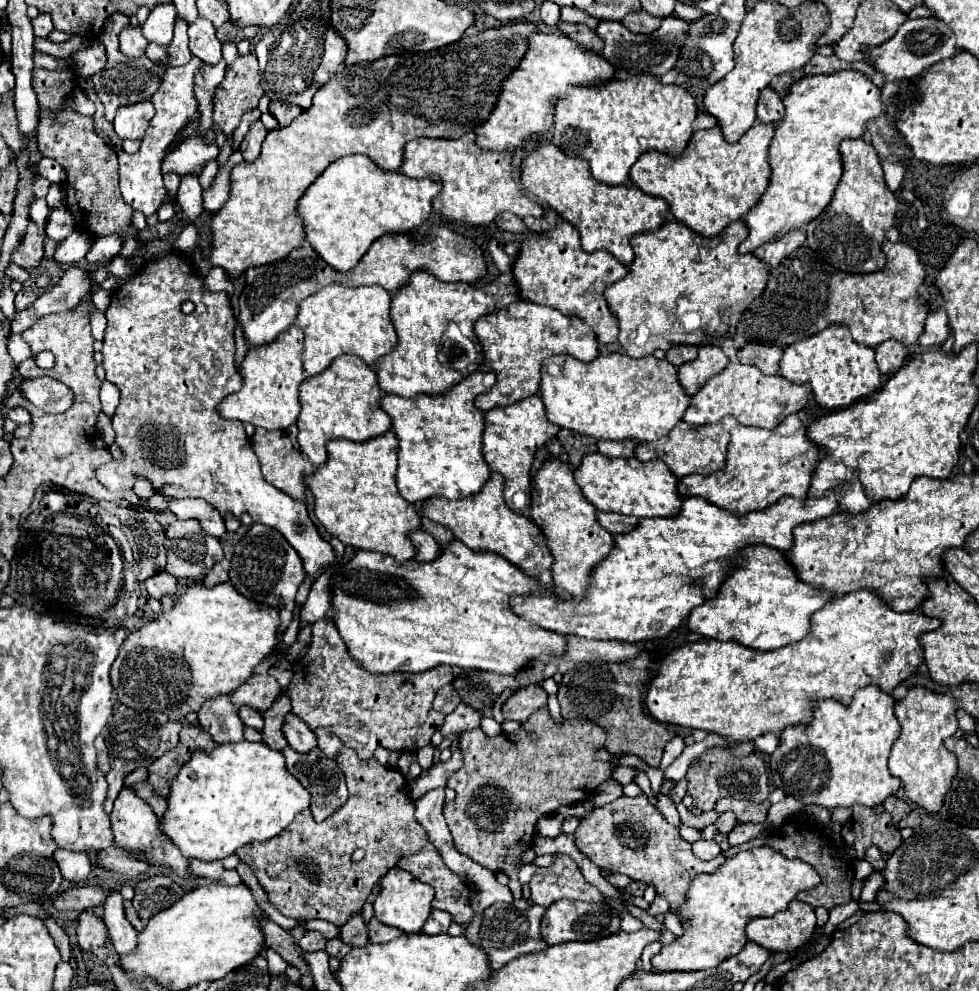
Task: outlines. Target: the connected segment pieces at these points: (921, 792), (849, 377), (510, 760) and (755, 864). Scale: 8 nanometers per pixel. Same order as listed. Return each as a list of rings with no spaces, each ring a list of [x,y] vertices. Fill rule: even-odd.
[[[911,686],[907,696],[895,702],[895,716],[901,724],[901,734],[891,748],[889,770],[903,782],[909,800],[923,806],[927,812],[937,812],[941,808],[953,774],[957,772],[955,754],[943,746],[943,740],[959,728],[955,710],[957,702],[951,692],[931,692],[925,686]]]
[[[831,324],[825,330],[787,346],[781,358],[781,376],[795,384],[809,382],[815,394],[815,402],[827,410],[847,408],[853,402],[871,396],[881,388],[881,372],[875,362],[875,350],[857,344],[847,326]]]
[[[547,706],[539,708],[529,716],[527,722],[521,724],[521,730],[505,734],[499,732],[497,736],[483,734],[481,728],[461,732],[459,748],[463,752],[463,766],[451,774],[447,786],[457,792],[457,798],[445,804],[445,820],[451,830],[455,848],[471,858],[473,862],[497,872],[519,872],[519,858],[525,850],[531,848],[535,838],[535,824],[541,816],[553,814],[559,806],[577,804],[585,798],[591,798],[595,788],[611,780],[611,772],[617,764],[613,762],[599,762],[595,758],[597,750],[605,748],[605,730],[587,720],[565,720],[561,726],[551,718]],[[531,734],[537,738],[531,740]]]
[[[761,846],[745,850],[725,860],[713,874],[697,874],[691,880],[685,902],[679,908],[679,920],[683,924],[683,936],[663,946],[659,954],[651,958],[655,972],[695,972],[715,968],[725,958],[743,950],[745,926],[751,918],[773,916],[787,910],[797,892],[819,884],[819,874],[803,860],[789,860],[781,852]]]

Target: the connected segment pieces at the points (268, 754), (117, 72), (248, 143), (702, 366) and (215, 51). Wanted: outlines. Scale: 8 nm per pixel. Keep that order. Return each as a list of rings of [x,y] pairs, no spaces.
[[[243,740],[239,744],[219,744],[213,750],[195,750],[191,754],[189,762],[183,764],[171,782],[167,810],[159,828],[185,858],[197,858],[205,862],[223,860],[231,856],[239,846],[277,836],[293,822],[295,814],[309,808],[309,804],[309,792],[297,782],[297,778],[289,774],[281,752],[271,750],[267,744],[253,744]]]
[[[113,14],[103,24],[103,32],[99,36],[99,40],[105,44],[107,64],[101,72],[97,72],[93,76],[93,82],[95,82],[95,90],[97,90],[99,100],[107,102],[107,120],[109,122],[113,122],[113,116],[115,116],[117,108],[121,106],[121,100],[123,100],[123,104],[135,104],[141,100],[149,100],[157,92],[157,86],[161,82],[161,74],[165,70],[165,64],[155,64],[149,58],[129,58],[119,52],[119,32],[129,24],[129,18],[125,18],[123,14]]]
[[[255,120],[255,122],[251,124],[247,136],[243,138],[241,146],[239,146],[239,150],[241,150],[241,154],[243,154],[243,158],[245,158],[247,162],[253,162],[253,160],[259,156],[261,144],[263,144],[263,140],[265,140],[265,134],[267,134],[267,130],[265,130],[265,126],[261,124],[261,120]]]
[[[701,346],[699,356],[677,370],[677,380],[687,396],[693,396],[711,376],[719,374],[727,366],[727,356],[717,346]]]
[[[197,18],[189,24],[189,50],[193,56],[201,58],[207,64],[215,64],[223,58],[221,42],[215,36],[215,28],[209,20]]]

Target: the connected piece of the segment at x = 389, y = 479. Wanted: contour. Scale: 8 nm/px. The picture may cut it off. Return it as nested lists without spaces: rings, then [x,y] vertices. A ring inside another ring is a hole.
[[[389,430],[365,442],[329,440],[327,462],[305,476],[305,486],[315,498],[315,516],[325,530],[345,546],[375,550],[393,556],[397,562],[413,558],[409,530],[419,528],[419,514],[413,504],[397,494],[397,438]]]

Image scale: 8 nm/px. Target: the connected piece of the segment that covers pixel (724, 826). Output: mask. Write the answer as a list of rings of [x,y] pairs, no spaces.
[[[723,812],[717,818],[717,830],[721,830],[721,832],[731,832],[735,828],[735,824],[737,824],[737,820],[731,812]]]

